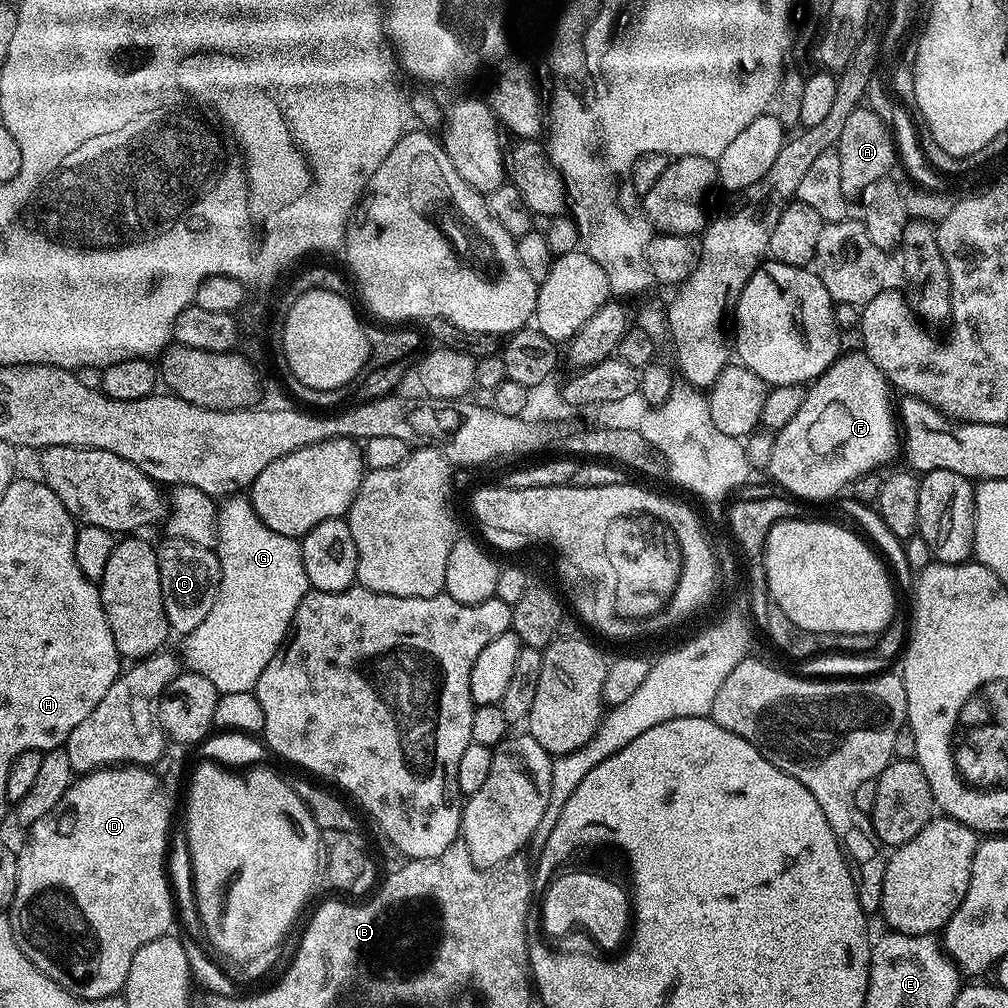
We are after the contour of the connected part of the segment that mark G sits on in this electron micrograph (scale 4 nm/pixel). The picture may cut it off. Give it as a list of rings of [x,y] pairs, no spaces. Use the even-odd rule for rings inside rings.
[[[244,494],[229,495],[219,505],[214,551],[220,559],[218,594],[214,598],[214,606],[210,606],[210,614],[206,614],[202,622],[198,622],[193,632],[183,637],[183,667],[189,672],[202,674],[202,678],[210,678],[217,693],[250,692],[255,689],[258,678],[262,678],[262,670],[270,666],[270,658],[274,658],[274,654],[289,639],[294,614],[304,595],[310,591],[306,566],[302,562],[299,543],[291,536],[283,536],[270,530],[270,526],[266,526],[266,522],[258,518],[251,499]]]

